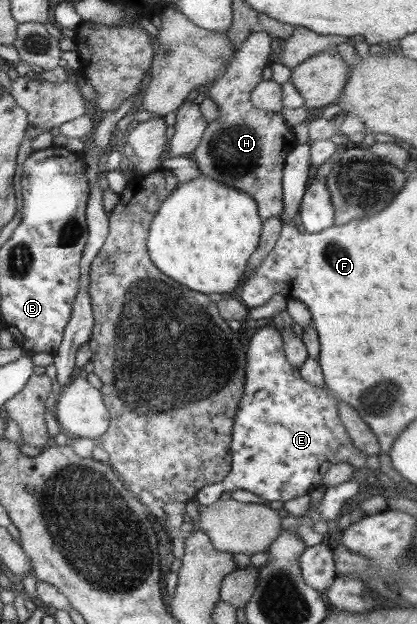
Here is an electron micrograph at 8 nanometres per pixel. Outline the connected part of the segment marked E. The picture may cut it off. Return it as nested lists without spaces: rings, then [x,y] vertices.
[[[260,328],[256,333],[254,333],[251,341],[248,345],[248,350],[246,351],[246,369],[245,369],[245,382],[244,382],[244,391],[242,399],[240,400],[236,415],[235,422],[233,425],[232,435],[231,435],[231,468],[230,473],[226,475],[224,481],[220,481],[219,483],[213,485],[206,485],[206,487],[202,487],[196,497],[194,497],[194,501],[200,503],[201,505],[208,506],[214,504],[216,501],[220,500],[220,496],[224,492],[233,492],[234,490],[244,490],[249,491],[250,493],[254,493],[262,499],[262,501],[281,501],[286,502],[292,499],[296,499],[296,497],[304,496],[312,491],[314,488],[321,486],[320,481],[322,476],[339,461],[347,461],[347,463],[351,463],[352,467],[355,469],[356,473],[366,470],[366,457],[363,451],[360,451],[349,438],[345,427],[342,425],[341,419],[338,415],[337,405],[338,398],[327,388],[319,388],[313,386],[310,382],[307,382],[300,374],[299,368],[294,367],[288,359],[286,359],[285,351],[283,348],[283,339],[281,338],[281,332],[276,330],[275,328]]]

